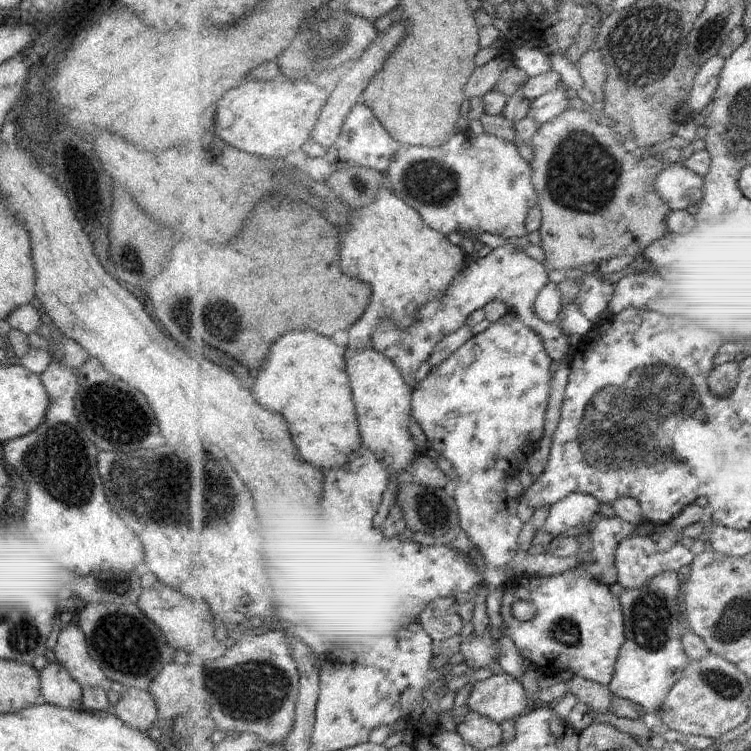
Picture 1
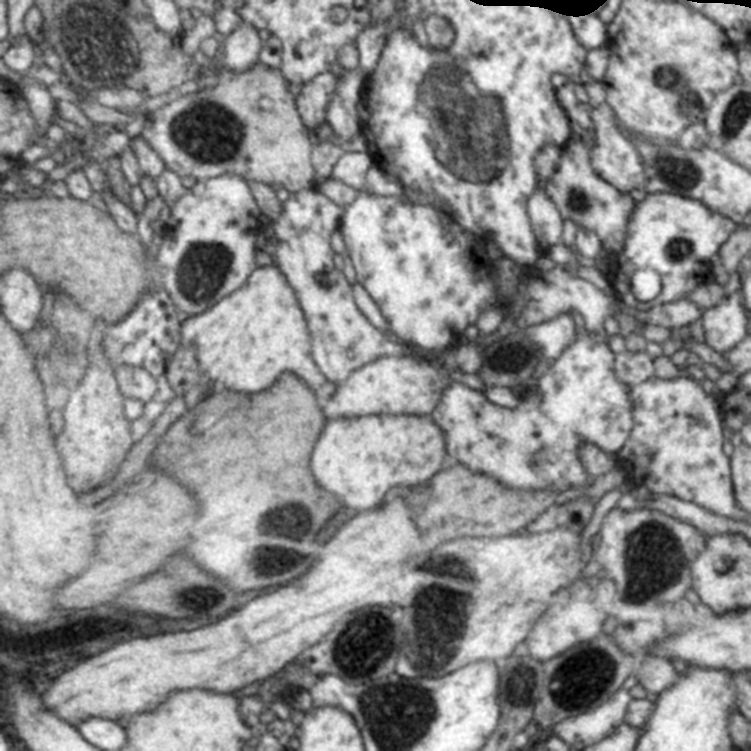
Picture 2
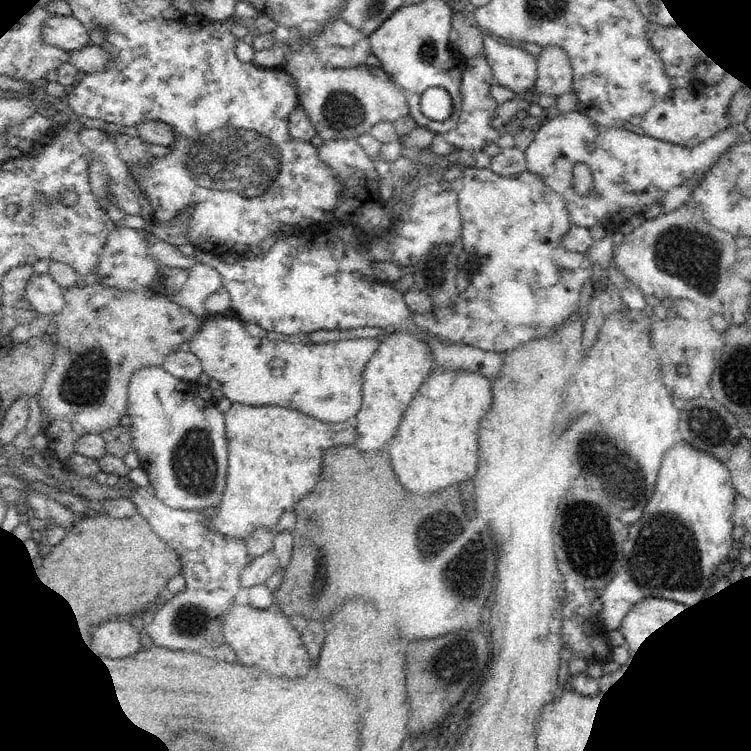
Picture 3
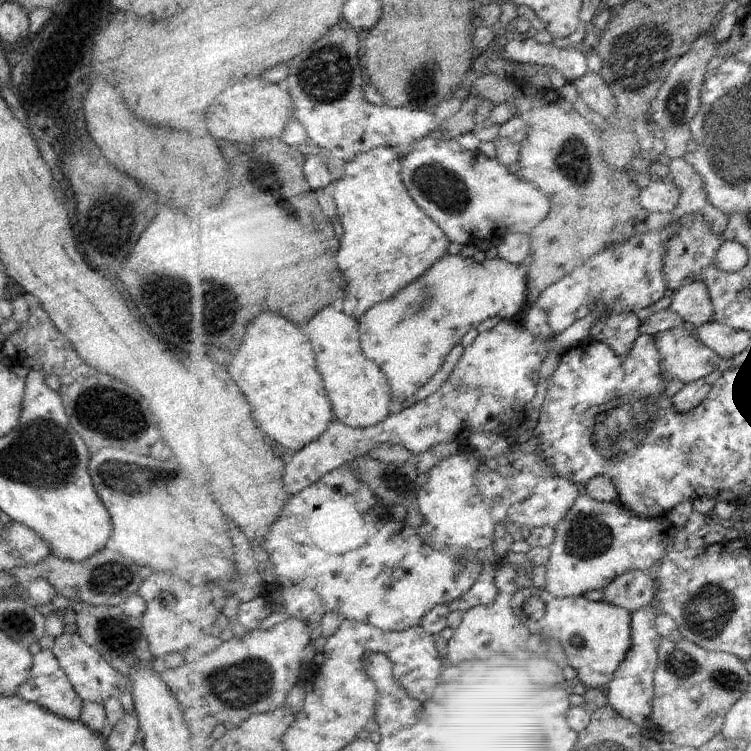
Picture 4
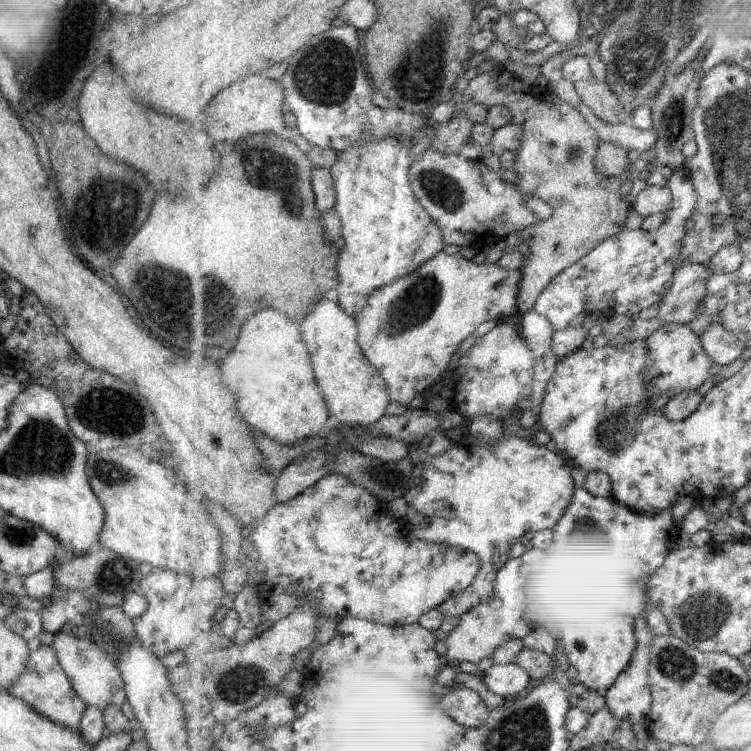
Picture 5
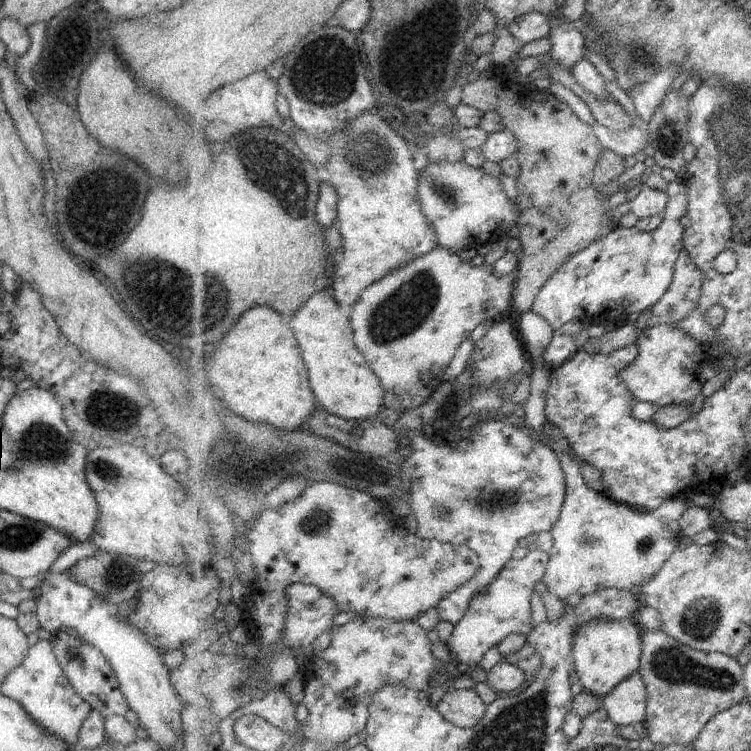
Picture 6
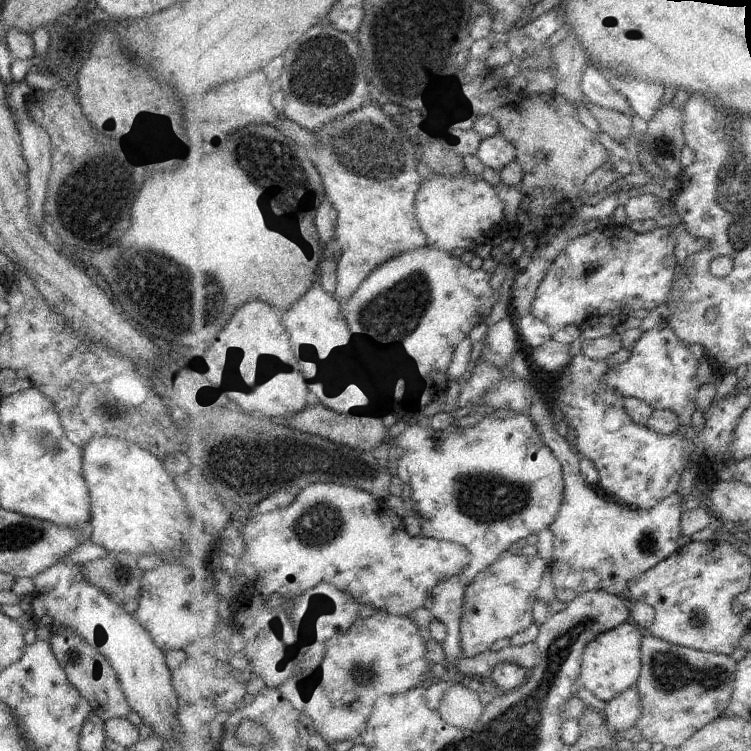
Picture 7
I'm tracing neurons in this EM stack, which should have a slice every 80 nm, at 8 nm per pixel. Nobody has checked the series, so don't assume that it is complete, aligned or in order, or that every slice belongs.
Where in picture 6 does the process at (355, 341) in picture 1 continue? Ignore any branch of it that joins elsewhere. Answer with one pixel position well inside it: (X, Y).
(382, 226)

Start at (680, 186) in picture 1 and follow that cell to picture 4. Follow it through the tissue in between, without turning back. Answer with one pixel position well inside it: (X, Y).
(659, 196)

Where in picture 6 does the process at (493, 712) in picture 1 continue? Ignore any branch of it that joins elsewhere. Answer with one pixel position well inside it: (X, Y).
(505, 678)

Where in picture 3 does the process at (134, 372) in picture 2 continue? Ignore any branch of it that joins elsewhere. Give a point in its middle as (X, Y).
(256, 570)

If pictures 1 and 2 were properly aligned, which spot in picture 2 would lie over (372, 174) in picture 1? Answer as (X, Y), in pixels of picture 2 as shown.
(183, 335)

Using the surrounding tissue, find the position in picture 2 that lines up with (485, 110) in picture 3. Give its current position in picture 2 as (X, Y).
(669, 323)

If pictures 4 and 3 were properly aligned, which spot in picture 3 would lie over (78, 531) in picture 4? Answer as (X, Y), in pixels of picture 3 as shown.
(694, 482)

